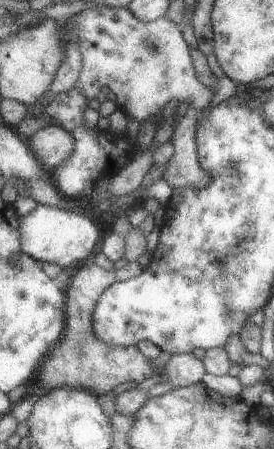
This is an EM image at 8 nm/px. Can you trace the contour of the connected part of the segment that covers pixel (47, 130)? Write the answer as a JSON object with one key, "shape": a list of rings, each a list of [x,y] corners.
{"shape":[[[49,125],[38,130],[27,140],[30,150],[45,168],[50,171],[64,164],[73,153],[73,136],[58,125]]]}

